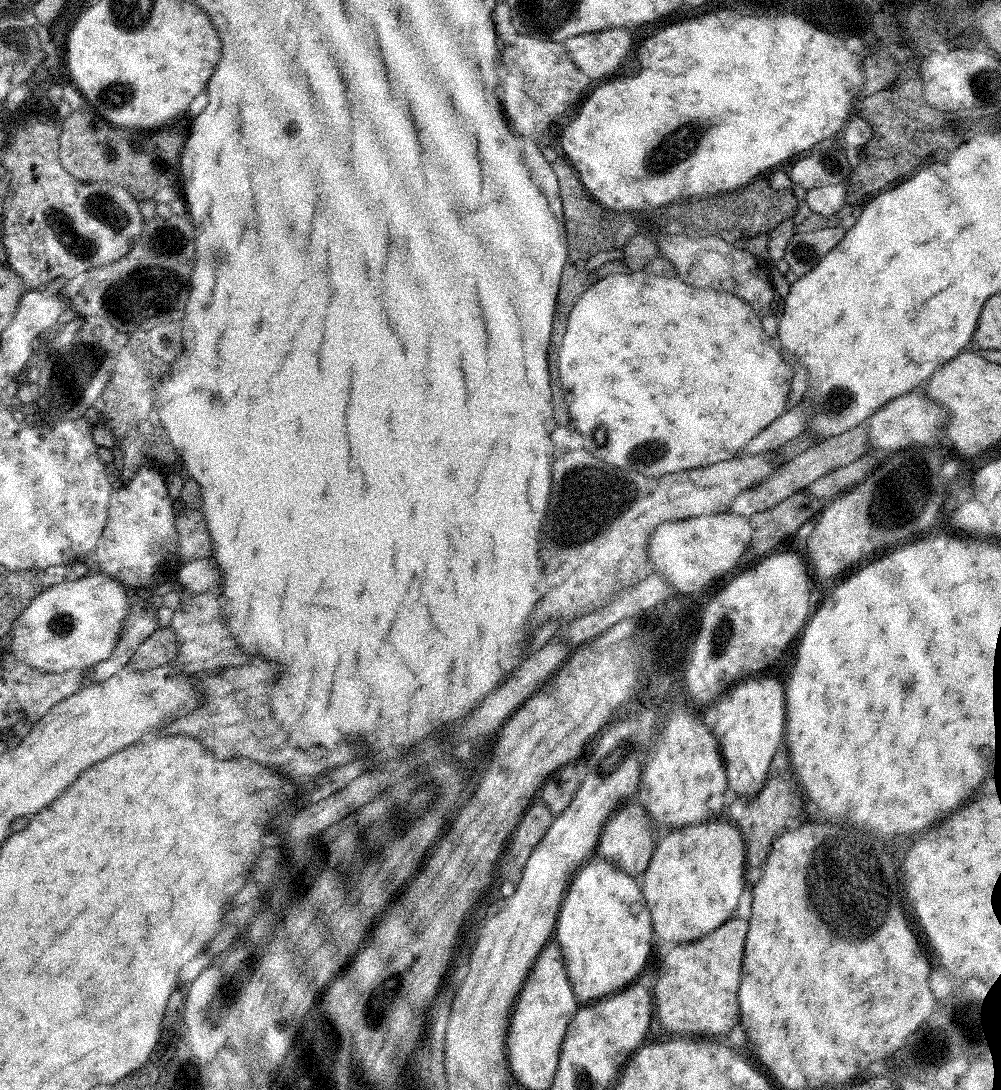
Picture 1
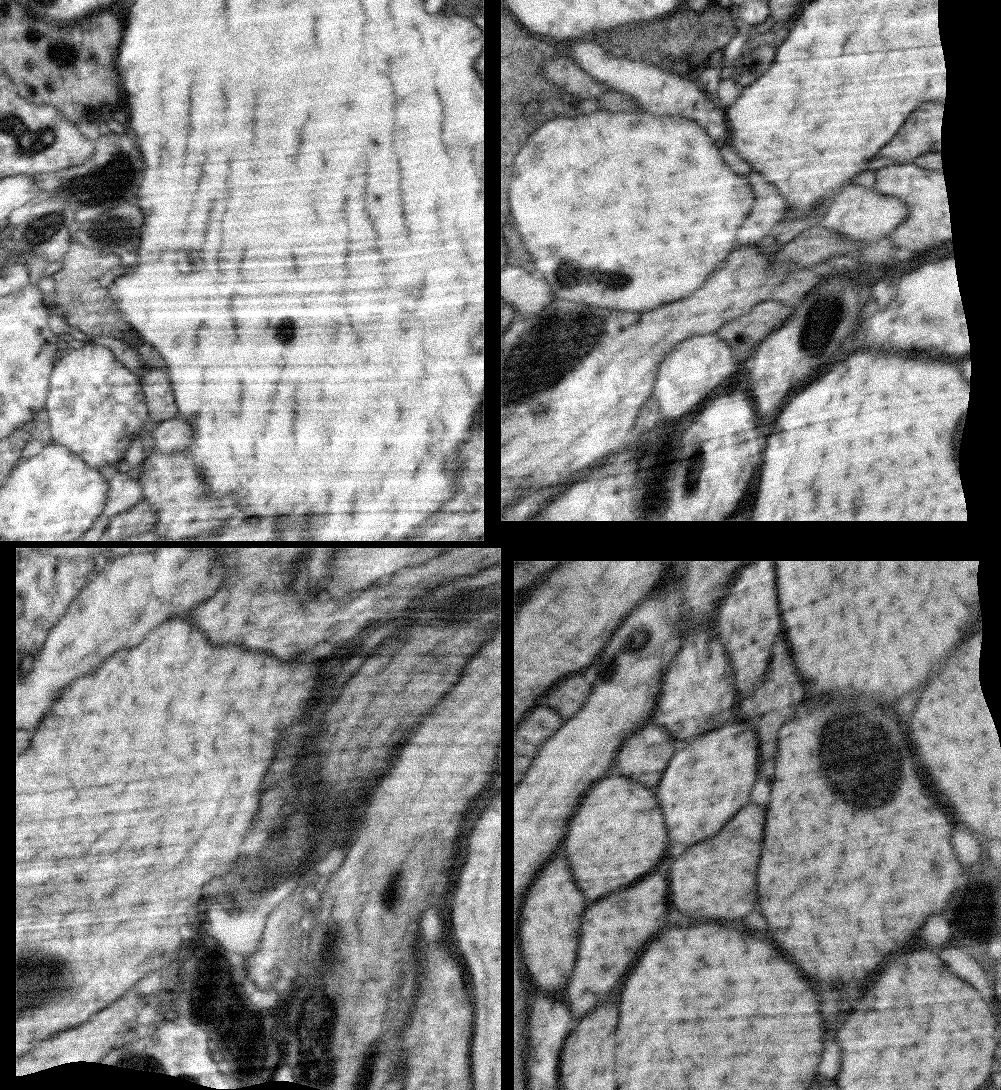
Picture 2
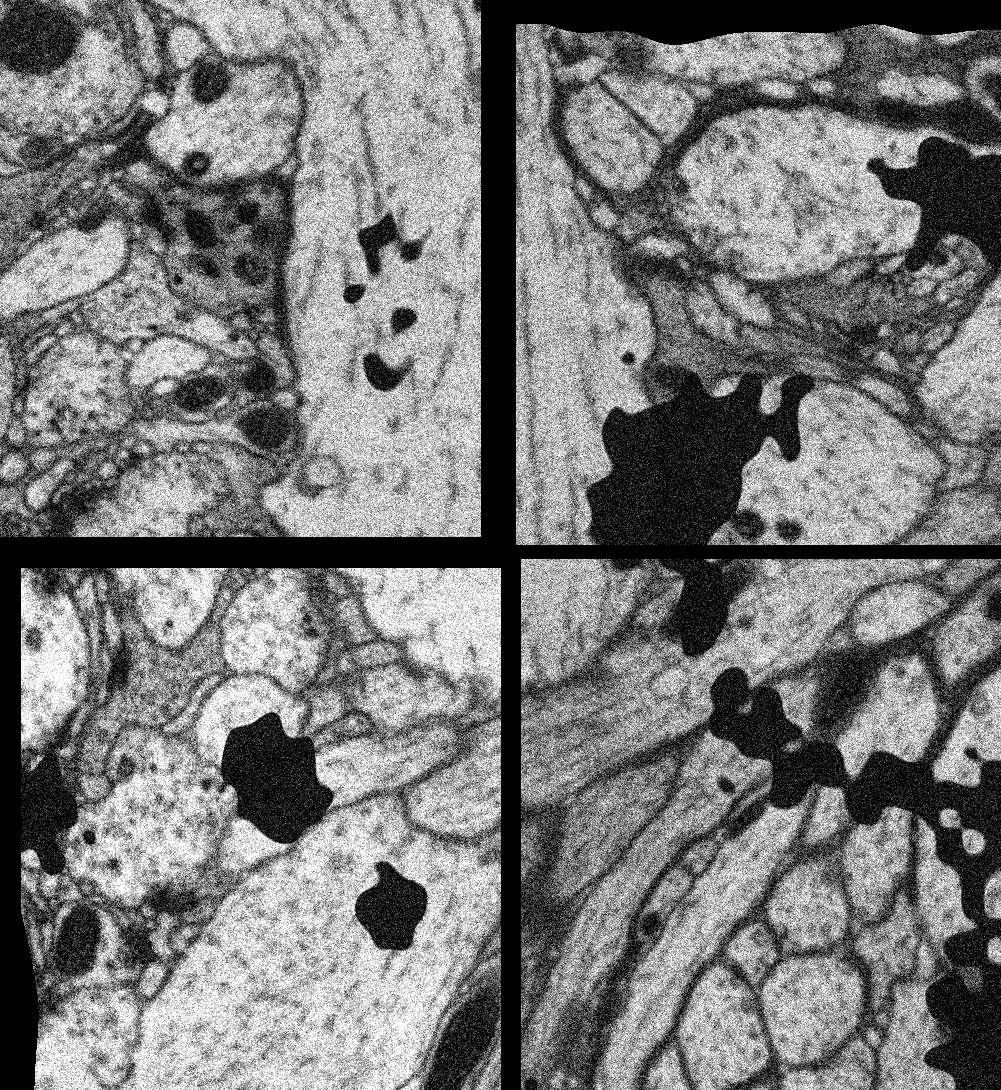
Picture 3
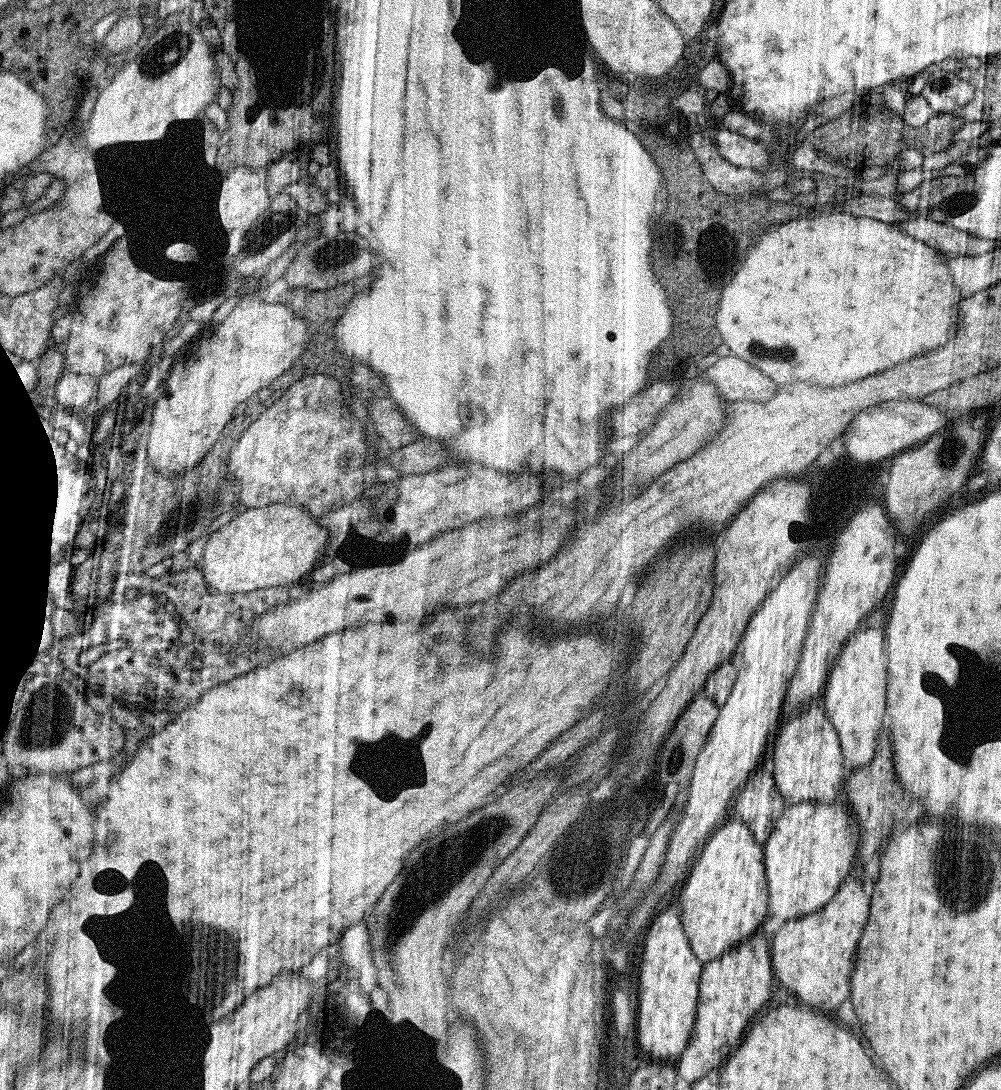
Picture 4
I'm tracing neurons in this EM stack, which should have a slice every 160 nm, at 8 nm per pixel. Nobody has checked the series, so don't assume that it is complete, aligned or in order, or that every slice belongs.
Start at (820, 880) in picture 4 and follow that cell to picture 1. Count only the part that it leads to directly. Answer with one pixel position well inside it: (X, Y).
(696, 875)

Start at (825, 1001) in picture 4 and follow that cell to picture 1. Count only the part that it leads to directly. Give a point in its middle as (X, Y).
(697, 989)

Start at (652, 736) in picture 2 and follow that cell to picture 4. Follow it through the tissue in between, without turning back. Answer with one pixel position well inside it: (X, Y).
(760, 805)

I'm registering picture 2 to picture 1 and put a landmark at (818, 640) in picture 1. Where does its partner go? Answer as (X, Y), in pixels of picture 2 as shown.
(781, 456)

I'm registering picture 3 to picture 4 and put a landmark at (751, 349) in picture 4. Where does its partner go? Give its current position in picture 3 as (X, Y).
(740, 518)

